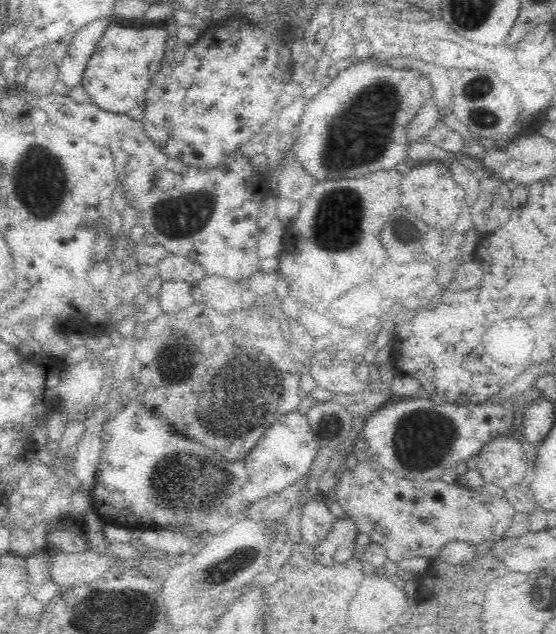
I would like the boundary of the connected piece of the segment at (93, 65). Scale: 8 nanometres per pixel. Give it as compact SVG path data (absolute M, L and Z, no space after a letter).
M115 20L104 31L102 38L97 42L94 52L90 55L81 84L90 95L91 102L106 112L137 113L144 100L146 90L150 88L153 76L161 69L161 62L165 55L168 43L172 37L165 28L146 27L142 23L134 26L133 23Z

